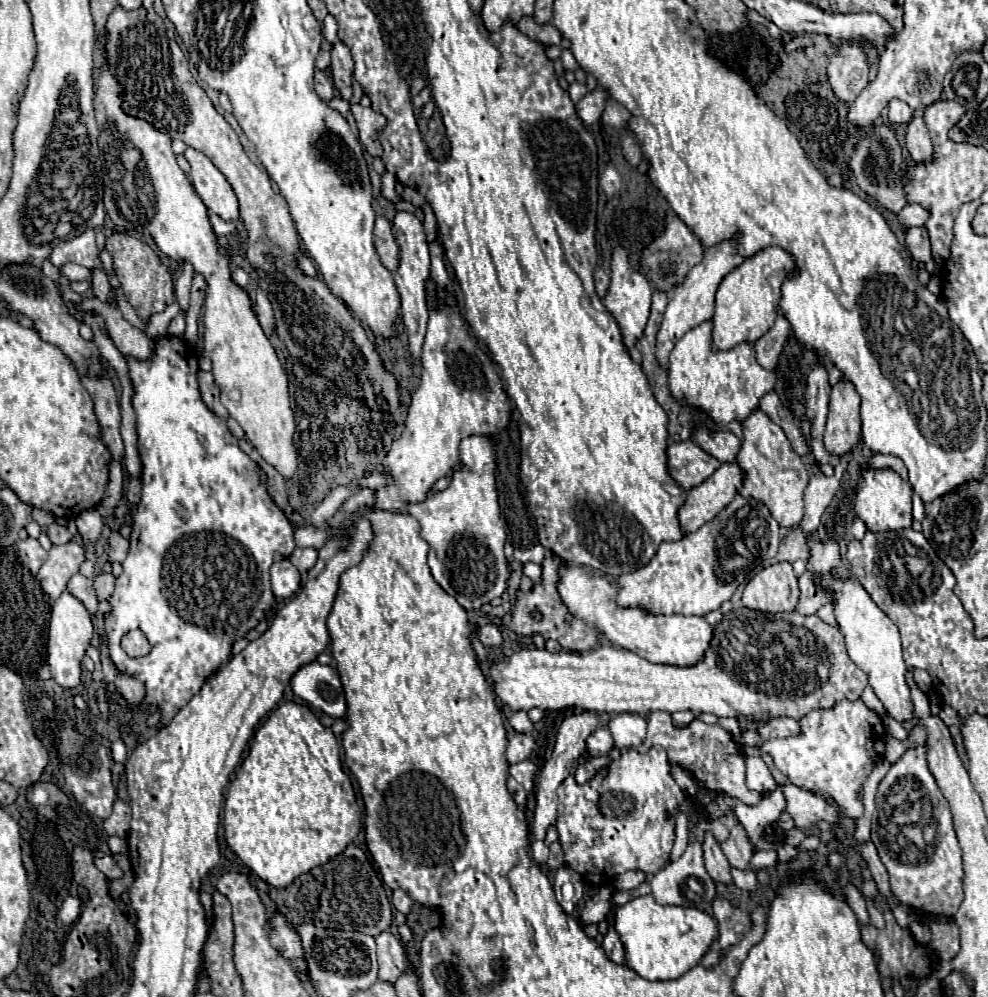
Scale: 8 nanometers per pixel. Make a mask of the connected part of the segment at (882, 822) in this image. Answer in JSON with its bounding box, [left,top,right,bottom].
[872,744,962,916]

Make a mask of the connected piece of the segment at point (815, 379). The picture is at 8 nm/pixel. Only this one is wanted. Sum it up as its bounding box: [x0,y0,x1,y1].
[806,364,840,467]

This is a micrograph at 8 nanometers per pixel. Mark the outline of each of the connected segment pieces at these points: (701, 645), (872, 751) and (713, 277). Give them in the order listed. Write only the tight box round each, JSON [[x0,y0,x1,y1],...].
[[558,564,714,668],[764,700,886,820],[656,242,742,368]]

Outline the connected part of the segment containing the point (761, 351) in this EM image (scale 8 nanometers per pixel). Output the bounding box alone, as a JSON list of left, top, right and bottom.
[754,314,790,370]

